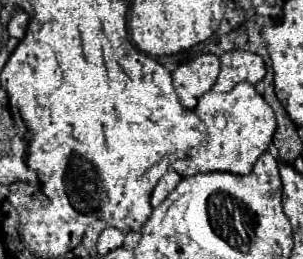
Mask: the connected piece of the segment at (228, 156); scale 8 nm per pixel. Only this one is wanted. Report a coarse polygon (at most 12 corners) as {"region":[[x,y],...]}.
{"region":[[250,83],[210,89],[196,113],[208,145],[172,169],[248,175],[276,113]]}

